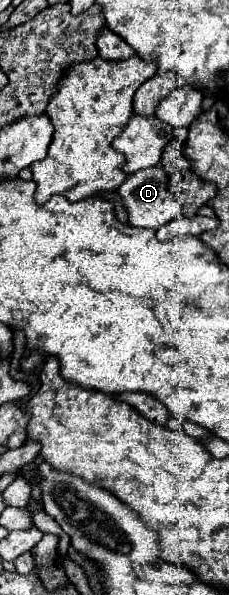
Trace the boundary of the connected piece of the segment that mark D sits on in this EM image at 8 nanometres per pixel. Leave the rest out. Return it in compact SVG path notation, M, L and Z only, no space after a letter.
M162 165L142 169L142 171L130 175L126 179L126 183L118 189L118 195L122 197L122 201L124 201L126 209L128 209L128 217L130 217L132 227L158 229L164 223L168 223L168 221L176 219L178 215L182 215L182 205L176 201L174 193L170 193L168 173L162 169Z

